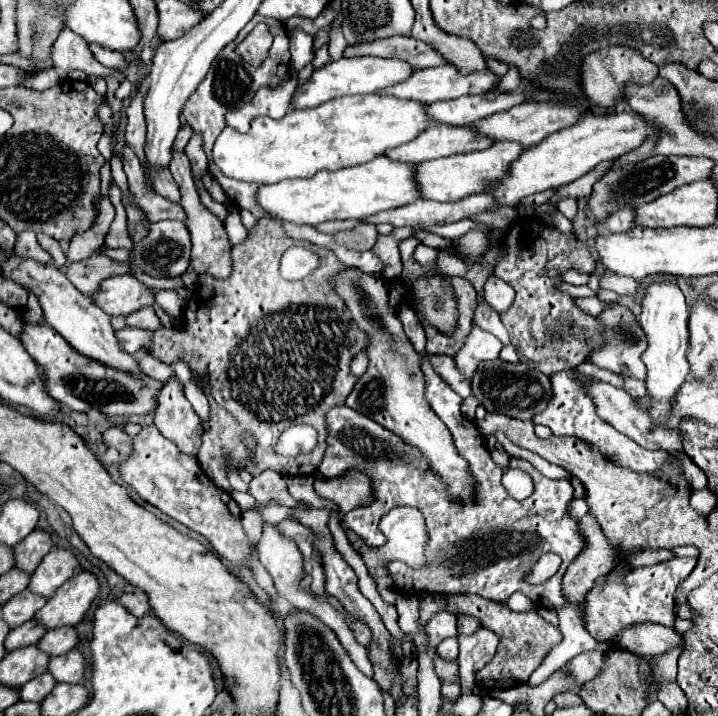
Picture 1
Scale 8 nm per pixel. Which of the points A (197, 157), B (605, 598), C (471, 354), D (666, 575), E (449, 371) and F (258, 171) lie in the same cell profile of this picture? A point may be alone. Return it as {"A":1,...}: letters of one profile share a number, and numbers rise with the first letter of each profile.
{"A":1,"B":2,"C":3,"D":2,"E":4,"F":5}

